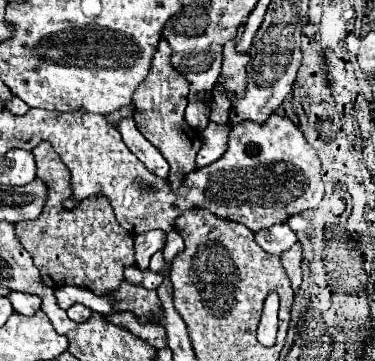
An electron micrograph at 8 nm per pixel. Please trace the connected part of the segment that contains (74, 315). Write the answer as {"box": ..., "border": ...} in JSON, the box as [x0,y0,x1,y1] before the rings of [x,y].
{"box":[68,303,92,323],"border":[[[76,303],[76,305],[72,305],[68,311],[68,317],[72,319],[72,321],[78,321],[78,323],[82,323],[82,321],[86,321],[90,315],[92,315],[92,311],[88,309],[88,307],[84,307],[84,305],[80,305],[80,303]]]}

